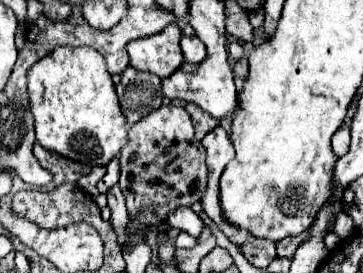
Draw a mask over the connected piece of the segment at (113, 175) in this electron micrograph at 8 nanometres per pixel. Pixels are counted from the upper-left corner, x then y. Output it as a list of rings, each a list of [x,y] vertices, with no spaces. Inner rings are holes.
[[[113,158],[107,164],[107,174],[97,182],[97,190],[99,192],[107,192],[117,180],[119,180],[119,164],[117,164],[117,158]]]

